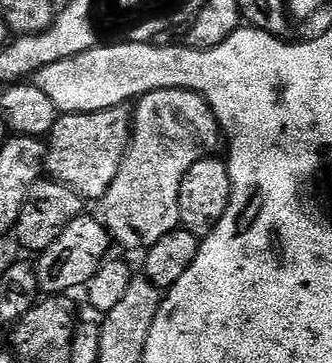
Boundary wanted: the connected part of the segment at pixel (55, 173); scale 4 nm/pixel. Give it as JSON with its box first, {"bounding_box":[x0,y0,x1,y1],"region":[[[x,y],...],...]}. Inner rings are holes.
{"bounding_box":[43,105,131,202],"region":[[[125,105],[102,113],[67,113],[58,116],[47,134],[43,169],[52,180],[62,181],[86,202],[100,202],[113,181],[131,140],[131,113]]]}

